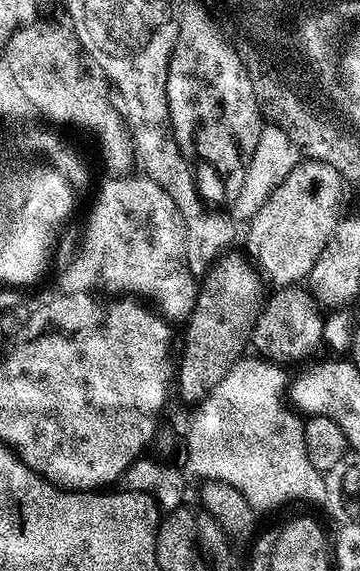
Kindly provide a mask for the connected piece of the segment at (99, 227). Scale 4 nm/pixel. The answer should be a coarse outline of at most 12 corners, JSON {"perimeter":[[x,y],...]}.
{"perimeter":[[138,173],[86,215],[67,295],[192,306],[176,203]]}

